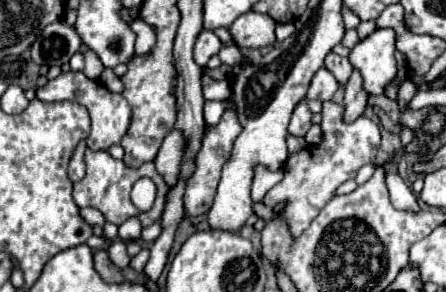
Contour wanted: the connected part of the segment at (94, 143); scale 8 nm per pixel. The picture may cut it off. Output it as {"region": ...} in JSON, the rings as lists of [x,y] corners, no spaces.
{"region":[[[73,71],[61,73],[57,79],[47,81],[45,87],[37,89],[37,99],[41,99],[41,101],[69,99],[69,101],[77,101],[77,103],[85,105],[91,115],[91,133],[87,137],[87,147],[93,151],[107,151],[111,145],[117,145],[131,123],[131,109],[129,109],[125,97],[119,93],[111,93],[105,85],[101,85],[99,81],[87,79],[83,73],[73,73]]]}

